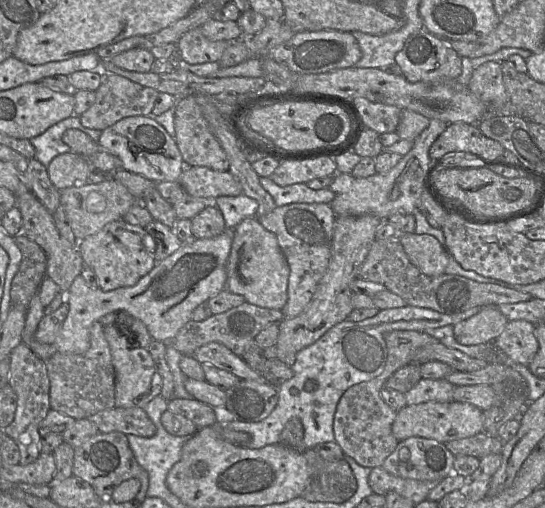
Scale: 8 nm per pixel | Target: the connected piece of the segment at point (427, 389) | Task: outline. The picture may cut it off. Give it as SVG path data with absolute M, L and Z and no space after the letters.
M422 378L404 395L407 405L426 402L451 402L454 400L454 389L455 385L445 379Z

